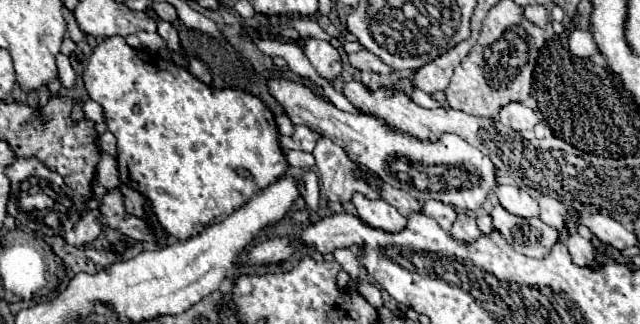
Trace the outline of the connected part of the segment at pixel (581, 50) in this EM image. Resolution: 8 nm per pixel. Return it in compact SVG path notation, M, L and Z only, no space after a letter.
M573 29L569 33L569 49L573 55L581 57L581 59L589 59L591 55L599 55L599 49L593 41L591 31L581 31L581 29Z

